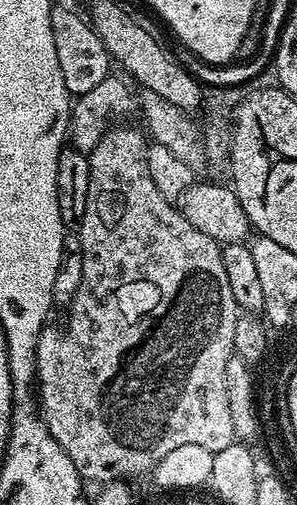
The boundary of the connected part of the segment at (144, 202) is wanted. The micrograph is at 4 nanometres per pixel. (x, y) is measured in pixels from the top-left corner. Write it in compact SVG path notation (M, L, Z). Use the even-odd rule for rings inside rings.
M114 126L110 131L104 134L104 138L100 138L100 142L89 152L90 157L90 177L88 178L88 202L84 210L84 218L80 225L80 237L83 250L83 278L80 281L78 291L75 298L68 305L70 317L66 320L66 333L62 337L58 337L58 332L51 326L43 327L38 345L36 346L36 399L38 401L38 410L41 415L44 426L48 426L48 434L52 434L52 438L56 438L56 442L60 442L60 450L64 450L64 454L68 454L68 458L72 458L72 462L76 466L78 475L83 481L102 480L101 482L121 481L123 478L131 478L130 476L142 476L153 473L154 468L166 454L172 450L179 449L192 443L195 446L204 446L204 449L216 453L224 450L224 446L235 443L236 437L234 427L232 426L232 410L228 410L228 385L226 385L226 367L231 356L235 355L234 335L236 334L236 326L240 319L240 309L236 298L232 298L232 290L228 286L228 274L224 274L224 262L222 261L222 248L215 240L208 238L208 234L204 234L200 230L196 230L196 226L192 226L192 222L188 222L182 217L181 211L171 201L164 198L164 194L160 194L160 190L156 190L155 184L152 182L152 174L148 174L148 158L146 150L148 147L148 136L141 127L138 128L122 128L126 126Z

